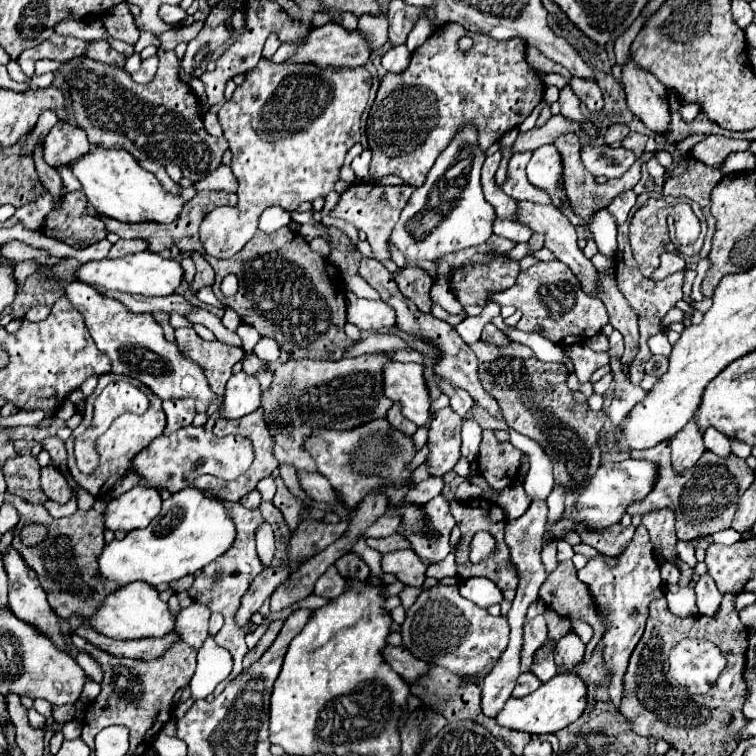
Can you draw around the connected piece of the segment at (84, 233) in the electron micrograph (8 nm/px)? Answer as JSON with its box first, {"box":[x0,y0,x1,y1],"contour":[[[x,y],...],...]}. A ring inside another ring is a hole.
{"box":[44,192,106,248],"contour":[[[68,192],[62,200],[60,210],[52,210],[44,222],[46,236],[62,240],[70,246],[86,248],[106,238],[106,226],[86,214],[86,196],[84,192]]]}

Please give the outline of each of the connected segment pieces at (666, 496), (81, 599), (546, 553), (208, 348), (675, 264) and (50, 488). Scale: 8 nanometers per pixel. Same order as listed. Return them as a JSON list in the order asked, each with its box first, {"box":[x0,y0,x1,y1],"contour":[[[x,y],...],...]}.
[{"box":[628,444,754,540],"contour":[[[656,444],[656,448],[646,448],[646,450],[636,450],[630,452],[630,458],[636,460],[652,460],[656,464],[656,472],[660,472],[658,482],[654,484],[652,492],[644,498],[638,500],[636,504],[628,506],[628,514],[644,514],[654,508],[670,508],[676,514],[676,534],[680,540],[694,540],[700,536],[710,536],[718,530],[730,528],[730,522],[736,512],[738,498],[744,494],[744,490],[754,484],[752,474],[754,470],[746,466],[742,458],[736,454],[730,454],[726,458],[706,450],[696,468],[692,472],[676,472],[670,462],[670,444]]]},{"box":[6,492,116,618],"contour":[[[6,492],[6,502],[12,502],[20,514],[20,522],[16,528],[24,528],[26,524],[40,524],[48,528],[46,538],[38,546],[24,546],[20,542],[20,532],[16,532],[12,546],[22,554],[26,564],[36,570],[42,588],[48,594],[48,602],[54,612],[62,618],[72,614],[80,616],[94,616],[94,612],[102,606],[104,598],[116,592],[116,584],[102,580],[96,572],[96,558],[104,548],[104,516],[96,510],[76,510],[68,518],[52,518],[48,510],[40,504],[30,504],[24,498],[12,496]]]},{"box":[542,540,558,572],"contour":[[[550,540],[548,544],[544,544],[544,550],[542,550],[542,562],[546,566],[546,572],[554,572],[556,566],[558,566],[558,560],[556,560],[556,544],[558,540]]]},{"box":[176,328,244,396],"contour":[[[194,328],[176,330],[176,342],[178,342],[178,348],[188,358],[192,358],[194,362],[198,362],[204,368],[206,378],[208,378],[210,386],[214,388],[214,392],[218,396],[224,396],[224,386],[226,386],[228,378],[232,376],[232,366],[238,360],[242,360],[244,350],[224,344],[220,340],[204,342],[194,332]]]},{"box":[650,252,686,280],"contour":[[[664,252],[664,254],[662,254],[662,264],[658,266],[658,270],[656,270],[650,278],[662,280],[662,278],[666,278],[666,276],[678,272],[680,268],[684,270],[684,266],[686,266],[686,262],[684,262],[684,258],[682,258],[680,254]]]},{"box":[42,466,70,504],"contour":[[[56,466],[42,468],[42,490],[54,502],[64,504],[70,500],[70,486],[68,486],[64,474]]]}]

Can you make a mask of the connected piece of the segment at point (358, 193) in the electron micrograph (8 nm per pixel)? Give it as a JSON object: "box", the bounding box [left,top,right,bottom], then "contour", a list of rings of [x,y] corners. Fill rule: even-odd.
{"box":[330,182,414,260],"contour":[[[356,182],[346,192],[342,192],[340,202],[330,212],[330,216],[342,218],[348,224],[352,224],[356,230],[362,230],[368,236],[368,242],[372,246],[376,260],[392,260],[390,250],[388,250],[388,238],[412,192],[414,192],[414,186],[406,186],[406,184],[382,186],[382,184],[372,184],[372,182]]]}

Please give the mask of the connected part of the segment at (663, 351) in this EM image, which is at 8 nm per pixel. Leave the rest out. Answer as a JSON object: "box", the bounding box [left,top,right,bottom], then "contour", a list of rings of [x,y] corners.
{"box":[648,332,672,356],"contour":[[[664,332],[654,334],[654,336],[648,340],[648,346],[650,346],[653,355],[670,356],[670,352],[672,352],[672,344],[670,344],[668,338],[666,338]]]}

